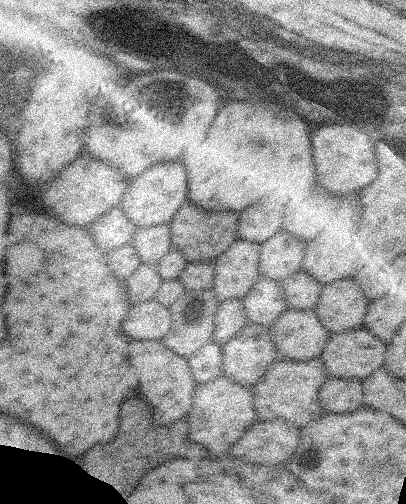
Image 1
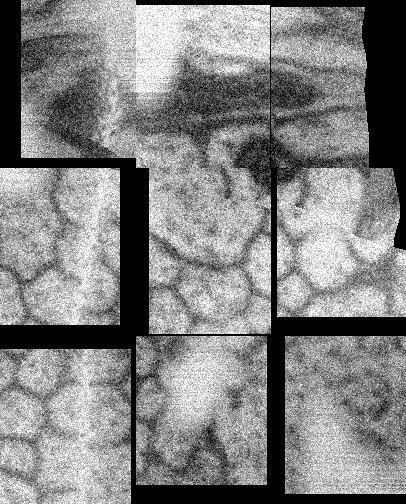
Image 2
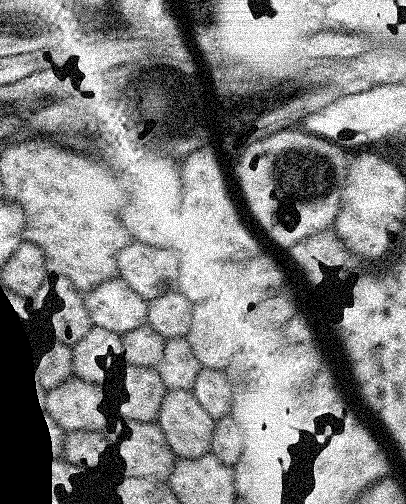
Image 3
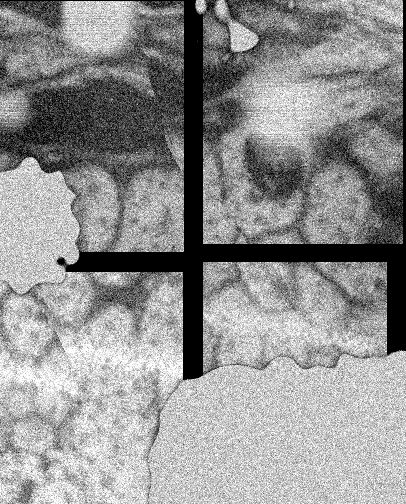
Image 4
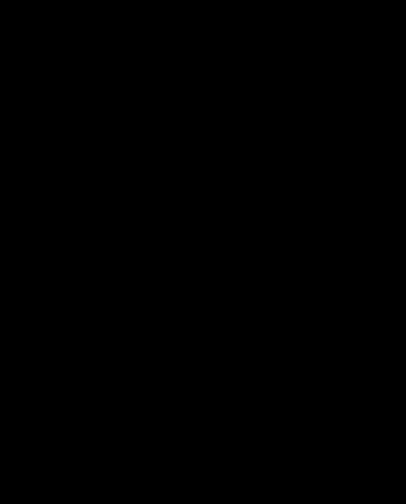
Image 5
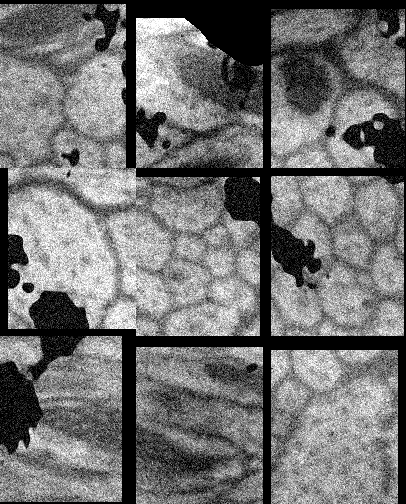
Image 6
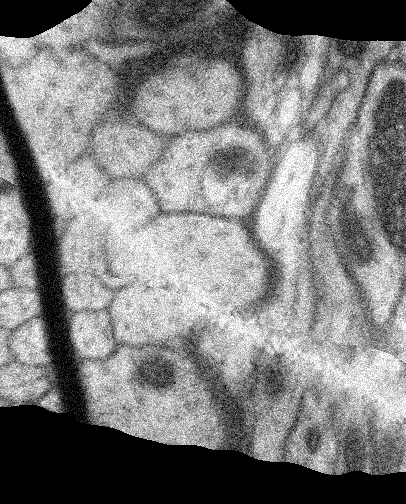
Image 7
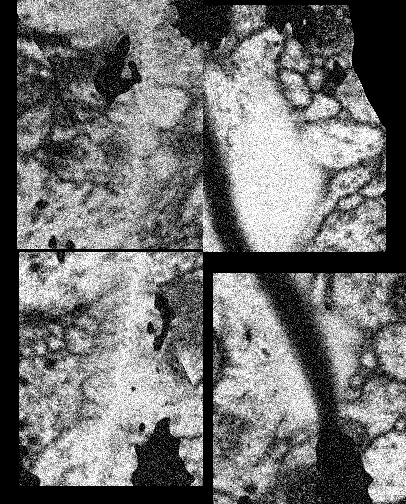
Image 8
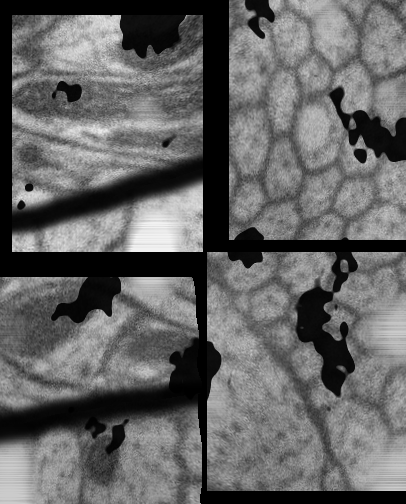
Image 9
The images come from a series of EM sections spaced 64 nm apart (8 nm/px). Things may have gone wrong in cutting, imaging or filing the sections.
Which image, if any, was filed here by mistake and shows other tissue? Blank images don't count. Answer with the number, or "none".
8

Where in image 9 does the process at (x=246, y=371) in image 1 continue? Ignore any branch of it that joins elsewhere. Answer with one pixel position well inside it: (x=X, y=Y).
(x=281, y=175)

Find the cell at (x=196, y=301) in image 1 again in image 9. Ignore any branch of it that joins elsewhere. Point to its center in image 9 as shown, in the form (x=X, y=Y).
(x=368, y=373)

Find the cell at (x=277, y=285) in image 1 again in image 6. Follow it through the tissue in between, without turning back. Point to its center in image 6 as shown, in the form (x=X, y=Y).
(x=390, y=275)

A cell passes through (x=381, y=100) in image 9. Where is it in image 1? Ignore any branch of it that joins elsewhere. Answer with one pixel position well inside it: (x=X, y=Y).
(x=385, y=313)

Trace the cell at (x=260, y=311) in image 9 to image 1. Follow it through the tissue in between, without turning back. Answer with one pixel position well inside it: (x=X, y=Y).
(x=112, y=229)

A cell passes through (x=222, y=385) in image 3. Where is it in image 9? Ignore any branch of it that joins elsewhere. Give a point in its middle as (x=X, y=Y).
(x=249, y=140)

